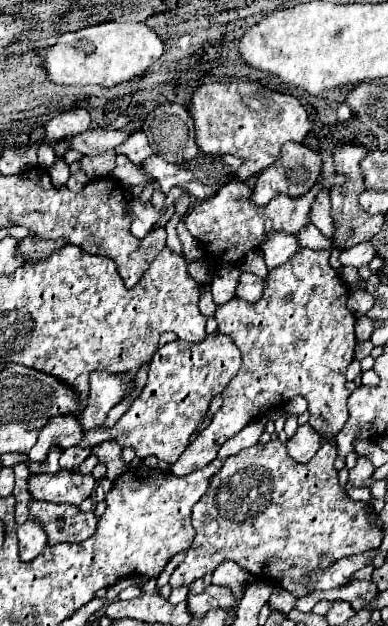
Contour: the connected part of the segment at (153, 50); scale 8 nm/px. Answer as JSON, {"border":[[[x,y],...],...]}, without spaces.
{"border":[[[107,20],[93,24],[75,32],[59,34],[53,46],[43,50],[41,66],[53,84],[97,84],[97,86],[117,86],[141,76],[151,64],[155,64],[163,54],[163,40],[143,22],[117,22]]]}

